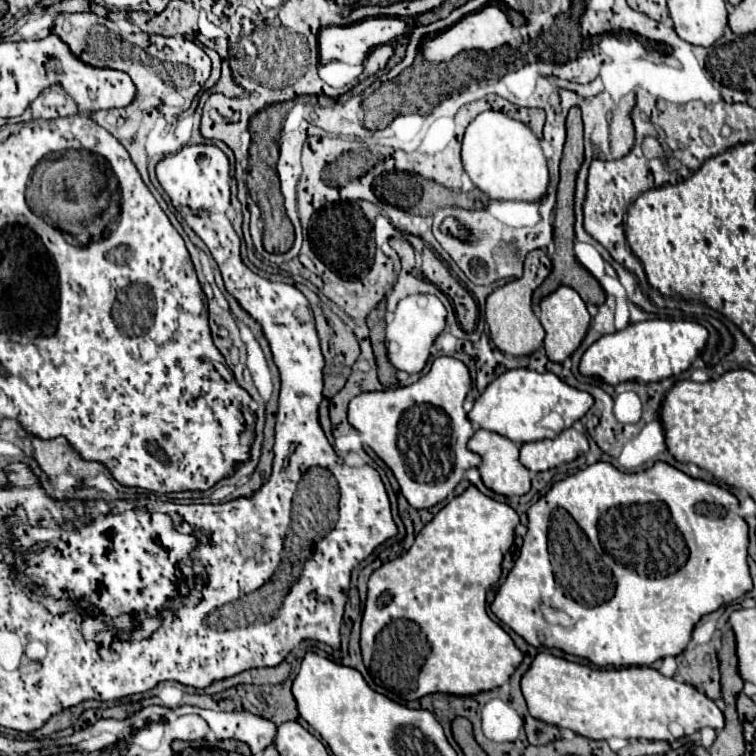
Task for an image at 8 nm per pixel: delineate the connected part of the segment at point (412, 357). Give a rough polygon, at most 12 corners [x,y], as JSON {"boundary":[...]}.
{"boundary":[[433,294],[397,304],[387,326],[391,364],[421,372],[447,310]]}

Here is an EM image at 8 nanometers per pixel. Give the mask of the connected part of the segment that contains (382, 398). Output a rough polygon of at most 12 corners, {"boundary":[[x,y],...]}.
{"boundary":[[441,356],[415,384],[363,392],[349,424],[417,510],[481,464],[463,402]]}

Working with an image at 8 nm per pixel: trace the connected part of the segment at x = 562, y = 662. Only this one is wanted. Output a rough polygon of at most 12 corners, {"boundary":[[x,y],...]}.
{"boundary":[[539,652],[533,718],[591,740],[723,728],[713,700],[649,666]]}

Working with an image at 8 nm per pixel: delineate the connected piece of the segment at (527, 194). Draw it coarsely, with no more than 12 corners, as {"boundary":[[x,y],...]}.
{"boundary":[[503,112],[479,114],[463,166],[491,200],[539,200],[539,138]]}

